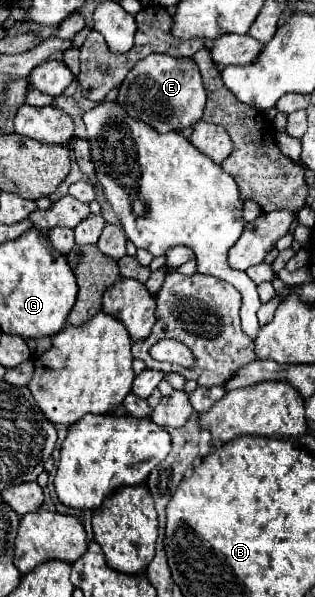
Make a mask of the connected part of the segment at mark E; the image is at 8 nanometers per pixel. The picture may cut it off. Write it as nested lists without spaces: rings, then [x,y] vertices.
[[[152,53],[140,59],[118,91],[118,103],[136,119],[148,123],[158,133],[184,131],[202,119],[206,105],[206,91],[200,81],[200,71],[192,57],[170,57],[164,53]]]

